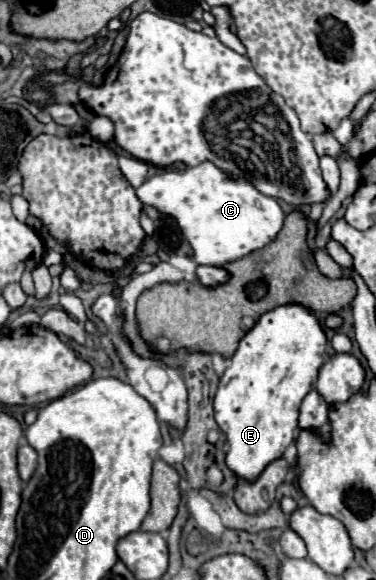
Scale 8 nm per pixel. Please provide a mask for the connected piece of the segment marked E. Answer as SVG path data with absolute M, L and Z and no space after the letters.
M300 304L266 312L240 340L214 396L214 418L226 436L226 466L236 478L254 482L294 442L300 402L316 382L326 344L318 318Z

